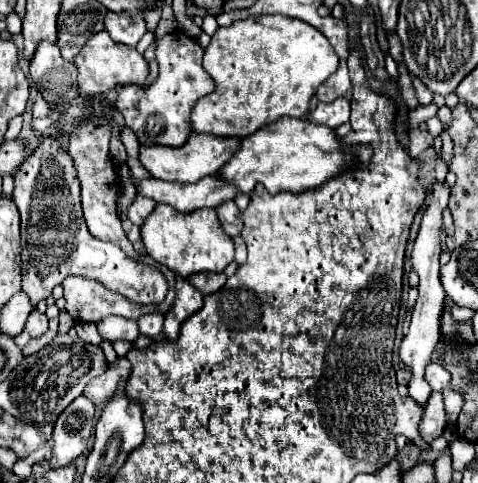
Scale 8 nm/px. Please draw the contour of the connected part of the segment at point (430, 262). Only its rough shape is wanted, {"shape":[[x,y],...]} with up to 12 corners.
{"shape":[[450,186],[432,198],[410,256],[418,300],[400,358],[412,368],[408,392],[420,406],[432,392],[424,368],[442,338],[442,212]]}

